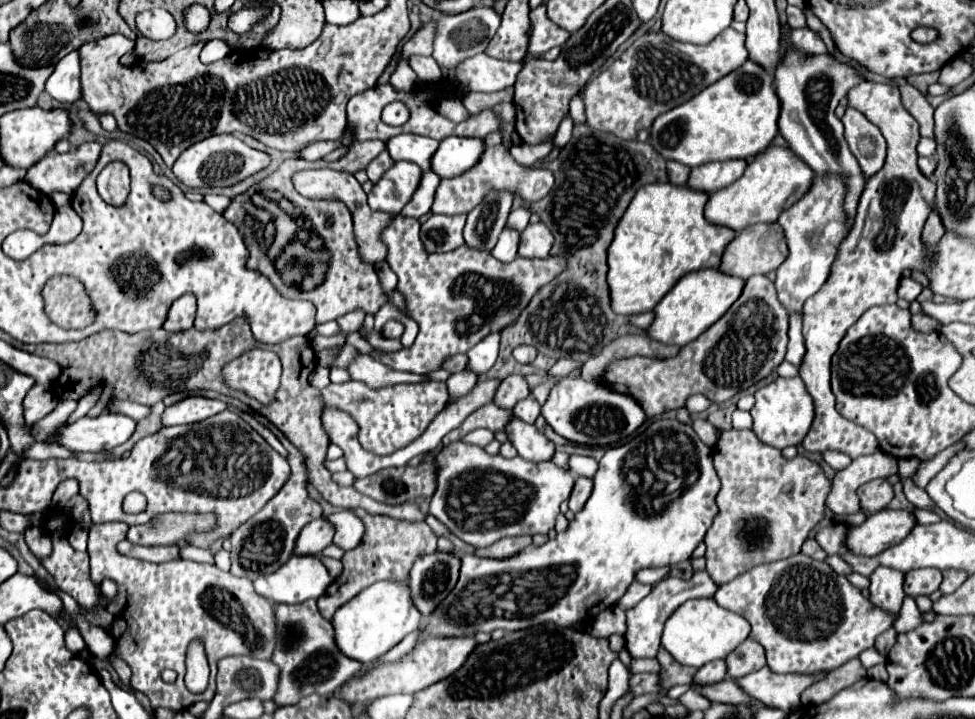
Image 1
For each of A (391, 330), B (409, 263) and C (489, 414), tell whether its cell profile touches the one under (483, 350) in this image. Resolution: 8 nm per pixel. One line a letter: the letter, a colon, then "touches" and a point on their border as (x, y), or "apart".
A: apart
B: touches (483, 338)
C: apart

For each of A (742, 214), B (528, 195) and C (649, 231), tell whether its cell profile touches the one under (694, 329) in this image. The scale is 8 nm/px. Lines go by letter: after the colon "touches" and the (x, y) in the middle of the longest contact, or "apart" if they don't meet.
A: apart
B: apart
C: touches (679, 280)

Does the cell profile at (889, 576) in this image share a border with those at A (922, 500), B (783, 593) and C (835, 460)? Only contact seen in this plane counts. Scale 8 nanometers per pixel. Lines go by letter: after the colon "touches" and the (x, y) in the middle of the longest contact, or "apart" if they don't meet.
A: apart
B: touches (881, 608)
C: apart

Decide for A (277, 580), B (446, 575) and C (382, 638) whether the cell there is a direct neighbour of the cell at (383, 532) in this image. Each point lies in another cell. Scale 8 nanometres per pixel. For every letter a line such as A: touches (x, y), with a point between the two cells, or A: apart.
A: touches (325, 590)
B: touches (416, 559)
C: touches (362, 590)

